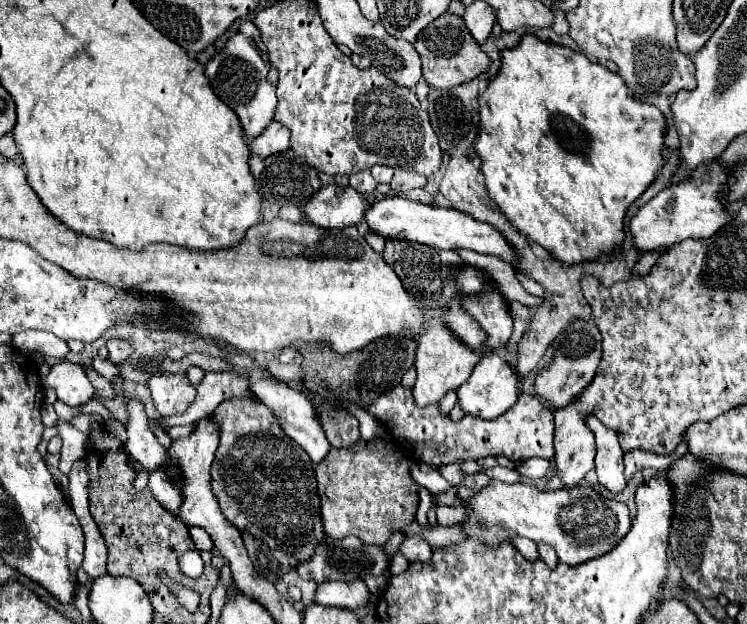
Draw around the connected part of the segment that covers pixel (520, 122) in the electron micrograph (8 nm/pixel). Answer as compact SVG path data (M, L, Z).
M524 35L516 47L502 49L500 59L502 59L502 65L500 65L498 75L492 77L488 81L488 87L484 89L484 93L478 95L480 123L478 123L478 137L476 137L476 153L482 159L482 173L486 177L486 187L488 187L490 199L500 207L500 211L508 217L508 221L516 229L520 229L526 237L530 237L532 241L542 245L548 253L556 255L566 265L580 263L582 259L596 259L600 253L610 253L624 239L622 221L624 221L628 205L632 205L646 191L646 187L652 183L656 171L664 163L664 159L662 159L662 141L664 141L662 135L664 135L664 127L666 127L664 115L654 105L640 103L640 101L632 99L628 95L628 89L626 89L624 81L620 79L620 75L608 71L600 63L592 63L586 55L582 55L578 51L572 51L568 47L554 45L554 43L544 43L536 35Z

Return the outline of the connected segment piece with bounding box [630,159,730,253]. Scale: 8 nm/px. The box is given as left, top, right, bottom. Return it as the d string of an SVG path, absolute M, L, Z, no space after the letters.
M716 159L716 161L704 163L704 167L698 167L696 175L692 175L690 179L680 181L680 183L670 185L664 191L660 191L652 201L648 201L644 207L640 207L638 213L630 219L630 233L632 233L632 239L634 239L634 247L640 253L650 253L650 251L656 251L656 249L670 249L672 245L678 245L684 239L712 237L724 223L730 221L730 217L726 215L724 205L720 203L720 185L726 183L726 177L728 175L724 173L720 161Z

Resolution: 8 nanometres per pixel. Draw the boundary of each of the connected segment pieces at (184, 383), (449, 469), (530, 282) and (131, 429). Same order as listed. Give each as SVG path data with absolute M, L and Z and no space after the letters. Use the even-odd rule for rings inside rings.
M160 373L148 381L154 407L160 415L182 415L196 397L196 387L186 375Z
M450 463L450 465L440 467L440 473L442 473L442 477L448 479L452 485L460 485L460 483L466 479L466 473L460 469L458 463Z
M518 273L518 281L522 283L522 287L524 287L524 289L526 289L530 295L538 297L542 297L542 295L544 295L544 289L542 289L542 285L540 285L540 283L536 283L532 277Z
M126 397L126 429L128 429L128 443L126 449L130 457L140 461L142 466L154 471L165 467L168 455L164 449L158 449L158 439L148 429L148 415L144 403L136 397Z

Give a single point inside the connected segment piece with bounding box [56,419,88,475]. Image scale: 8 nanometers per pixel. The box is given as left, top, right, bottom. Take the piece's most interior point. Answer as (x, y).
(74, 446)

